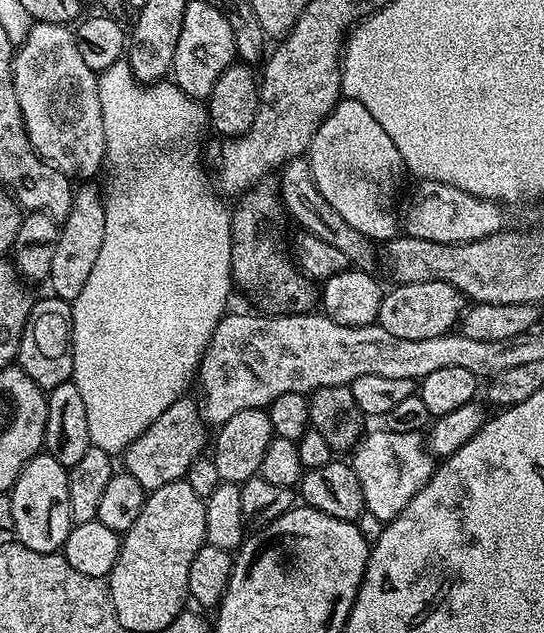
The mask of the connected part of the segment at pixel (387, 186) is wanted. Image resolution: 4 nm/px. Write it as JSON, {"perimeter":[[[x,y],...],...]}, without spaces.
{"perimeter":[[[343,97],[334,105],[334,111],[324,119],[320,128],[316,128],[316,136],[312,140],[308,151],[312,176],[316,180],[316,188],[320,188],[320,196],[356,228],[356,232],[363,234],[371,240],[389,240],[400,230],[400,202],[398,206],[398,189],[402,186],[402,174],[404,175],[404,163],[396,144],[376,124],[376,116],[360,104],[360,100]]]}

